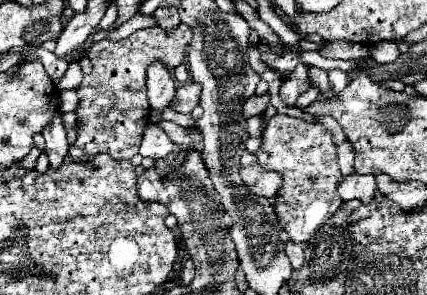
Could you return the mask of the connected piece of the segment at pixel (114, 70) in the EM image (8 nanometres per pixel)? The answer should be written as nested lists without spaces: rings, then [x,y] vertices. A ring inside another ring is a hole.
[[[180,23],[176,31],[160,31],[160,27],[152,27],[140,29],[122,41],[112,41],[106,37],[92,43],[88,49],[88,59],[92,61],[94,69],[76,89],[80,97],[76,115],[80,117],[82,125],[78,129],[78,139],[70,145],[68,155],[74,161],[88,161],[98,153],[108,153],[114,159],[132,159],[138,153],[150,111],[146,99],[146,65],[158,59],[168,69],[178,67],[184,61],[190,39],[190,27]]]

